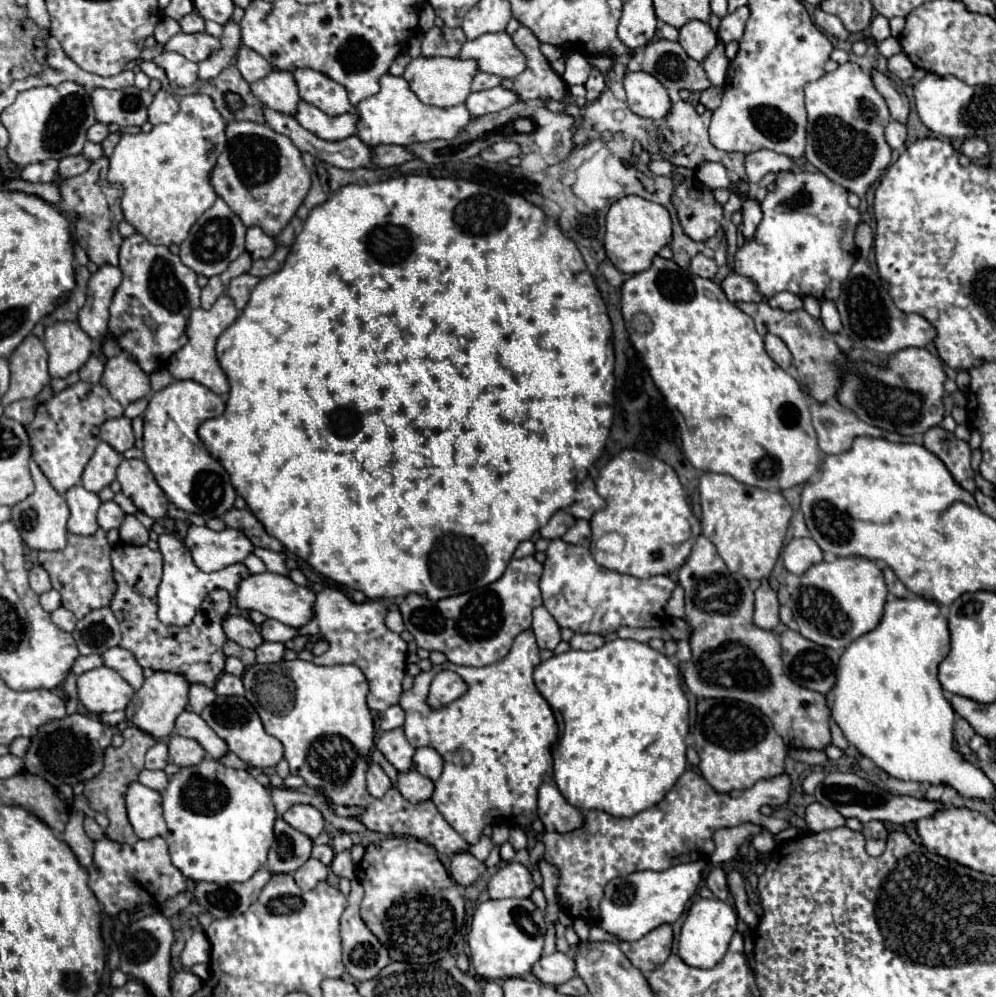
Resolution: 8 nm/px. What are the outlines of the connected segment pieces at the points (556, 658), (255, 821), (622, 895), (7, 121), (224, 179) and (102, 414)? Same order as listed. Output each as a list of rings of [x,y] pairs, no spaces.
[[[613,639],[613,641],[605,643],[599,649],[593,649],[593,651],[569,649],[567,653],[553,655],[551,659],[543,661],[535,669],[535,685],[537,685],[539,693],[547,699],[547,703],[551,705],[551,709],[557,715],[557,721],[559,721],[559,735],[557,735],[557,741],[555,741],[555,745],[551,749],[551,755],[553,755],[553,779],[555,779],[555,785],[559,787],[561,795],[565,795],[565,799],[573,807],[577,807],[581,811],[597,809],[597,811],[605,811],[605,813],[609,813],[613,817],[633,817],[639,811],[661,803],[663,797],[669,793],[669,789],[675,785],[675,781],[683,775],[683,771],[687,767],[685,735],[689,731],[689,703],[687,703],[687,697],[685,697],[685,693],[681,689],[679,669],[663,653],[651,649],[647,643],[637,643],[637,641],[631,641],[631,639]]]
[[[203,759],[199,765],[183,767],[171,777],[169,785],[161,791],[163,795],[163,817],[167,821],[169,833],[169,853],[171,863],[193,881],[211,881],[219,885],[247,881],[267,863],[267,851],[273,845],[273,823],[277,819],[275,805],[271,801],[269,789],[259,785],[249,771],[225,767],[221,761]]]
[[[695,861],[695,863],[685,863],[685,865],[675,865],[669,867],[667,871],[635,871],[627,877],[613,879],[605,887],[605,895],[601,901],[601,923],[599,927],[605,929],[607,933],[617,935],[619,939],[641,939],[655,927],[663,923],[675,923],[693,893],[697,891],[697,885],[701,881],[701,871],[705,867],[705,861]]]
[[[65,81],[57,87],[33,87],[17,95],[15,103],[1,113],[1,123],[9,131],[9,159],[17,165],[29,165],[47,159],[77,155],[87,141],[87,129],[95,123],[95,111],[83,85]]]
[[[231,121],[225,135],[227,147],[219,155],[211,175],[215,193],[229,203],[245,227],[257,225],[271,237],[279,235],[311,187],[311,175],[301,159],[301,151],[297,151],[289,137],[275,133],[263,123]]]
[[[77,381],[75,385],[59,391],[47,403],[37,407],[31,423],[31,449],[33,459],[59,495],[69,487],[81,485],[81,473],[99,443],[99,427],[109,417],[121,417],[123,407],[109,395],[103,385]]]

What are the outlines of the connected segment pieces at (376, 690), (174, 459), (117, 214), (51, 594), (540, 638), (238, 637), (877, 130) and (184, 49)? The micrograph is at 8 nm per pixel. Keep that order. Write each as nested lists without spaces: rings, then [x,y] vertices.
[[[327,587],[321,593],[317,593],[317,601],[313,609],[315,609],[313,619],[303,627],[289,627],[279,621],[267,619],[261,625],[263,639],[287,643],[297,635],[321,635],[329,643],[329,649],[323,655],[315,656],[313,663],[316,665],[337,665],[337,663],[357,665],[369,681],[367,705],[373,711],[385,711],[387,707],[395,705],[399,701],[399,695],[403,693],[401,681],[405,675],[407,643],[401,639],[401,635],[387,629],[385,625],[387,605],[381,600],[356,603],[351,601],[345,593],[341,593],[339,589]]]
[[[173,381],[157,391],[143,413],[143,453],[157,485],[165,491],[169,501],[187,513],[205,519],[223,517],[235,503],[235,489],[227,471],[203,447],[197,429],[203,421],[219,417],[225,411],[225,401],[195,381]]]
[[[103,156],[91,163],[91,167],[77,177],[63,179],[59,183],[61,189],[61,211],[67,213],[69,217],[79,217],[75,221],[75,239],[77,243],[85,249],[89,259],[97,263],[99,267],[103,265],[117,265],[119,263],[119,247],[123,243],[123,237],[119,235],[118,224],[124,219],[120,208],[120,199],[123,195],[123,188],[119,184],[107,182],[109,169],[109,158]]]
[[[51,589],[51,591],[47,591],[47,593],[43,593],[41,595],[41,607],[45,609],[45,611],[55,611],[57,607],[61,605],[61,595],[55,591],[55,589]]]
[[[535,607],[533,609],[533,633],[537,637],[537,645],[541,649],[555,649],[557,643],[561,641],[561,631],[557,621],[549,615],[545,607]]]
[[[241,615],[227,617],[223,621],[223,631],[225,631],[225,635],[231,641],[235,641],[241,647],[247,647],[247,649],[257,649],[263,643],[263,639],[261,639],[255,623],[251,619],[241,617]]]
[[[843,63],[837,71],[825,73],[821,79],[805,87],[805,105],[809,115],[807,161],[831,181],[863,197],[891,161],[891,147],[883,137],[891,117],[871,75],[857,63]]]
[[[177,33],[173,39],[169,39],[165,43],[167,51],[175,51],[181,53],[183,57],[187,57],[189,61],[205,61],[207,57],[211,57],[215,51],[221,49],[221,39],[213,37],[209,33]]]

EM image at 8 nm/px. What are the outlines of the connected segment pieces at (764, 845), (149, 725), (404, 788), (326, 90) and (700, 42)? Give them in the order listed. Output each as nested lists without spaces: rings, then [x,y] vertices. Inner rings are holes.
[[[765,829],[761,835],[757,835],[755,837],[755,849],[759,851],[759,853],[769,853],[769,851],[773,851],[775,849],[775,841],[773,841],[773,835]]]
[[[155,671],[149,679],[145,679],[143,687],[135,691],[125,711],[125,717],[141,731],[153,735],[155,739],[161,739],[161,737],[169,737],[175,733],[175,719],[179,713],[185,711],[187,703],[189,703],[189,681],[181,673]]]
[[[411,769],[409,773],[399,773],[399,781],[395,787],[411,803],[429,801],[435,791],[435,783],[423,775],[419,775],[415,769]]]
[[[297,69],[293,71],[293,79],[299,87],[299,97],[309,105],[319,107],[327,115],[355,111],[355,107],[347,99],[345,87],[329,79],[325,73],[313,69]]]
[[[689,21],[685,27],[679,29],[679,45],[691,59],[701,63],[715,49],[717,35],[707,23]]]

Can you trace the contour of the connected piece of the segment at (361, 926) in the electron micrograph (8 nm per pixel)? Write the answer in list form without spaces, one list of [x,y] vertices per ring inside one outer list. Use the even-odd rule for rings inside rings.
[[[357,879],[351,881],[351,893],[349,893],[349,905],[345,909],[345,913],[341,915],[341,937],[343,937],[343,965],[347,969],[347,973],[357,979],[357,981],[367,981],[373,979],[383,967],[387,967],[391,963],[391,957],[387,953],[387,949],[383,947],[383,943],[369,931],[369,927],[363,923],[361,915],[359,915],[359,903],[363,899],[363,887],[359,885]]]

